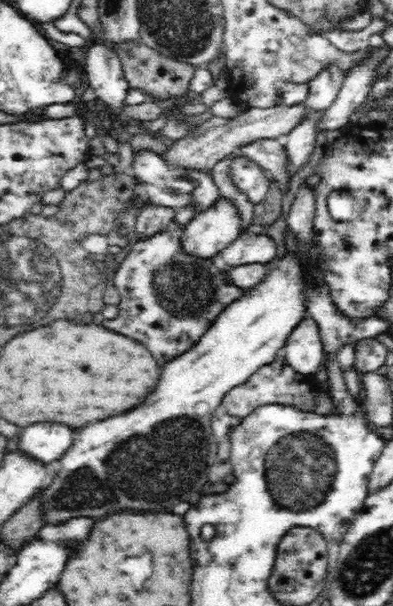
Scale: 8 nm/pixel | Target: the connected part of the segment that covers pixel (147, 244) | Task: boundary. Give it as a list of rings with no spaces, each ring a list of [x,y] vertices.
[[[171,220],[164,235],[144,237],[132,245],[131,251],[124,258],[114,275],[114,286],[120,293],[119,316],[116,319],[105,319],[101,325],[111,331],[121,333],[121,336],[141,341],[143,345],[165,365],[165,361],[173,361],[178,354],[186,353],[203,334],[207,327],[217,319],[229,302],[245,293],[241,287],[229,284],[225,278],[226,270],[215,268],[211,258],[194,259],[180,249],[178,237],[184,226]]]

